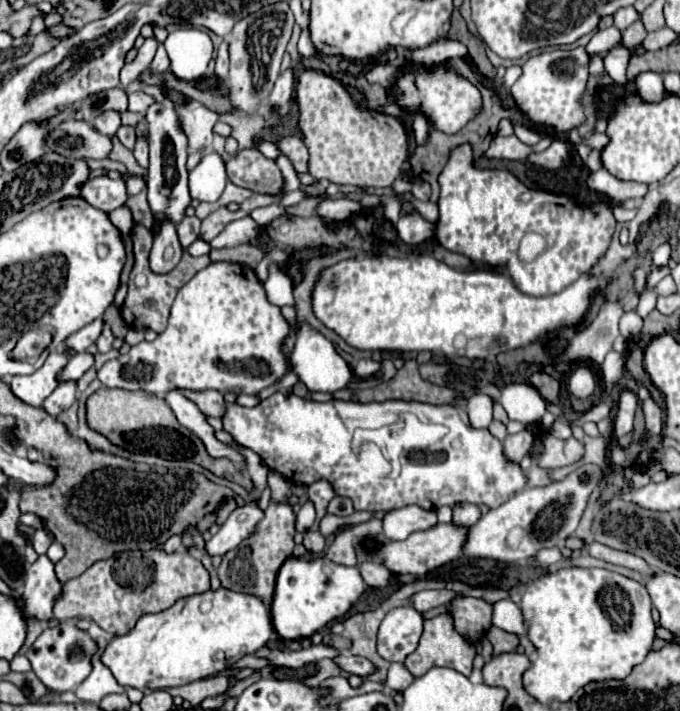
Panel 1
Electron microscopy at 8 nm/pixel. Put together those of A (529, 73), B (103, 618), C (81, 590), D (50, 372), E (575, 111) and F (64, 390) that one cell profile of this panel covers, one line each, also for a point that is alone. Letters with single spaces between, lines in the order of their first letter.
A E
B C
D
F

